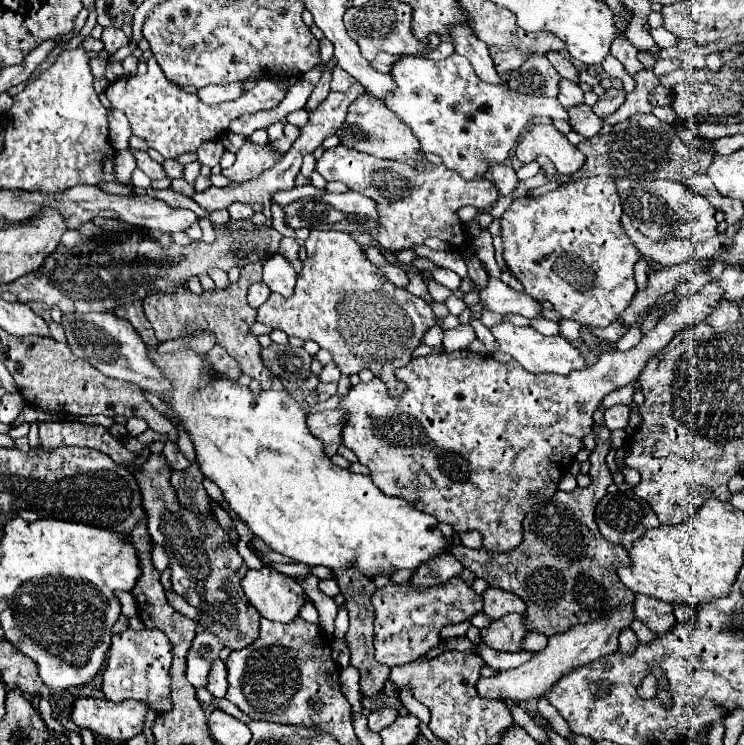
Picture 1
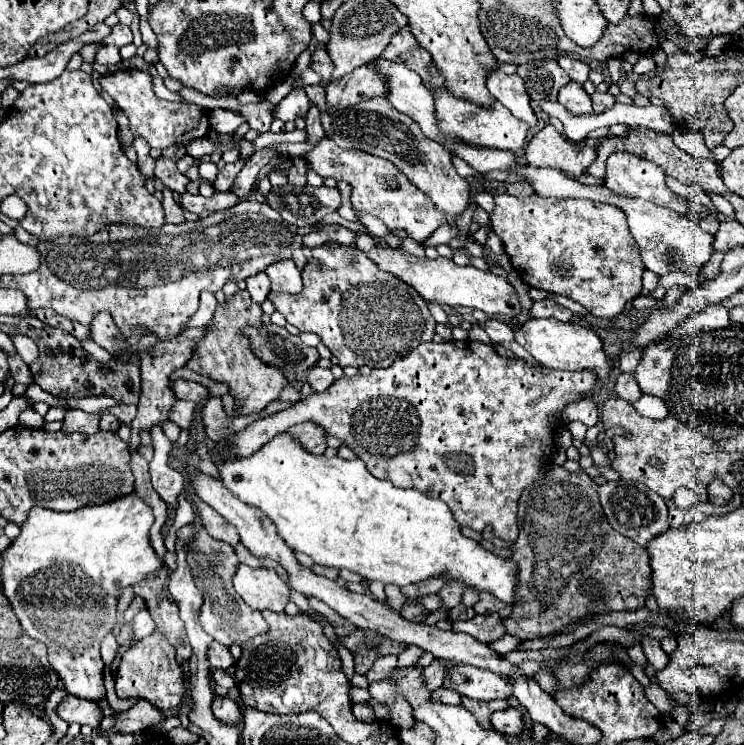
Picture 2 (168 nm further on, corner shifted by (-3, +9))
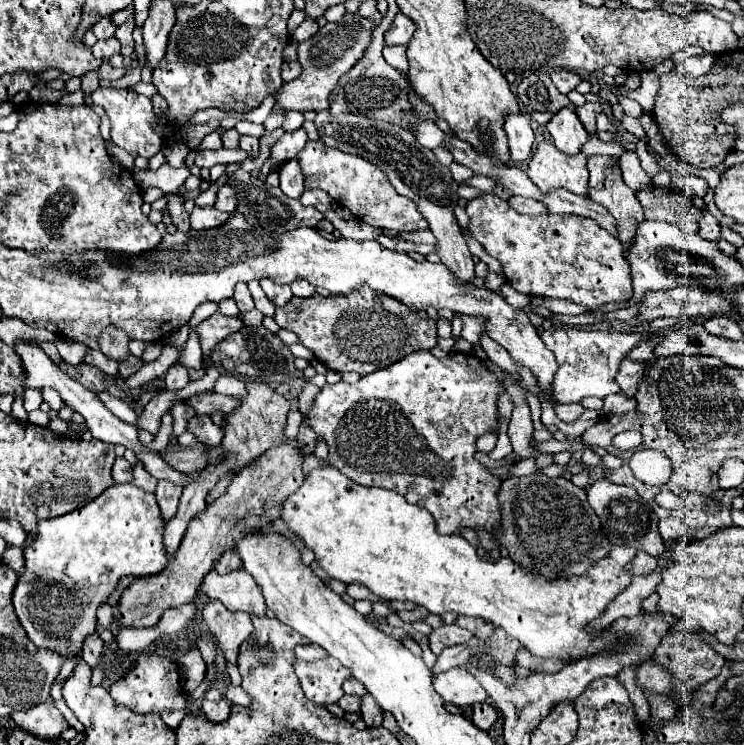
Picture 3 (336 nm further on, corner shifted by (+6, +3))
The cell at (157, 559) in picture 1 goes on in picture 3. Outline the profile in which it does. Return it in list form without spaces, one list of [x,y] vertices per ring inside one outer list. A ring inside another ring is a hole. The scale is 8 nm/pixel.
[[[99,393],[99,399],[119,417],[119,419],[123,419],[123,421],[127,421],[127,423],[131,423],[131,425],[137,425],[137,413],[123,401],[123,399],[117,399],[117,397],[113,397],[113,395],[109,395],[109,393]]]

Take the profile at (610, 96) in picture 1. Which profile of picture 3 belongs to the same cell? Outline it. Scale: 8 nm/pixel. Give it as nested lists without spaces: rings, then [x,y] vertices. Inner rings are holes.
[[[585,103],[583,107],[577,107],[577,115],[579,115],[579,119],[581,119],[581,123],[583,123],[583,127],[591,133],[591,135],[595,135],[595,119],[597,119],[597,115],[601,113],[601,105],[599,103]]]

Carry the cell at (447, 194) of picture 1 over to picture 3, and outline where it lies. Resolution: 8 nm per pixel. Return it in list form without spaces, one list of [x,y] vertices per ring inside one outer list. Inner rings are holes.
[[[307,141],[307,145],[299,151],[301,171],[305,175],[307,189],[323,189],[327,191],[335,203],[347,207],[357,219],[367,221],[379,229],[393,229],[397,233],[413,233],[429,229],[427,221],[417,213],[417,205],[405,197],[401,197],[393,185],[389,183],[387,175],[373,163],[343,153],[339,149],[331,149],[323,145],[323,141]]]

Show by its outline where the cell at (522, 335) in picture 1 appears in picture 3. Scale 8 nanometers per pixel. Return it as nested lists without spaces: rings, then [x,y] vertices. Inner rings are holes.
[[[551,327],[541,331],[541,341],[553,351],[559,365],[551,381],[551,399],[555,403],[581,403],[581,399],[589,395],[607,397],[611,393],[619,393],[615,373],[625,355],[643,339],[645,335],[639,333],[603,333],[575,327]]]

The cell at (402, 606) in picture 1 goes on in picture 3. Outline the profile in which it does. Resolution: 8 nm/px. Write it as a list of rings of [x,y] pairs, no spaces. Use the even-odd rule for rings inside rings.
[[[325,657],[313,663],[297,661],[295,673],[301,681],[305,695],[315,703],[337,703],[343,697],[343,681],[351,677],[347,667],[343,667],[333,657]]]

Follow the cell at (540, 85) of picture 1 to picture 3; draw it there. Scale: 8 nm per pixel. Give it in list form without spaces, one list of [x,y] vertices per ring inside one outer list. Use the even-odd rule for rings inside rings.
[[[547,73],[525,77],[517,87],[517,95],[523,101],[523,111],[529,113],[539,125],[545,125],[561,107],[573,105],[567,95],[555,89]]]

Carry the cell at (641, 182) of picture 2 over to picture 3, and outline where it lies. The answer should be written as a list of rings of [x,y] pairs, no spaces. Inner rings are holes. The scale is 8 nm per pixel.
[[[591,155],[589,157],[589,185],[593,189],[603,189],[603,183],[605,183],[605,175],[607,175],[607,169],[613,169],[617,167],[619,159],[617,157],[611,157],[611,155]]]

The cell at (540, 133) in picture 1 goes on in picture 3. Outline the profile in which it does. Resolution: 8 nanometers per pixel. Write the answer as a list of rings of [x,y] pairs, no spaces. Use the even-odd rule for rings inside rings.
[[[539,143],[531,161],[527,161],[527,175],[541,191],[563,187],[577,195],[587,195],[587,155],[563,155],[551,143]]]

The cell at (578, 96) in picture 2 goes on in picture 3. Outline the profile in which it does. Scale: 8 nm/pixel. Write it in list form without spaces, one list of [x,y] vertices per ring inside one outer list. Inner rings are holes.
[[[571,107],[559,109],[559,113],[555,113],[547,123],[547,131],[553,137],[555,147],[567,155],[577,155],[581,151],[581,145],[589,139],[583,123]]]

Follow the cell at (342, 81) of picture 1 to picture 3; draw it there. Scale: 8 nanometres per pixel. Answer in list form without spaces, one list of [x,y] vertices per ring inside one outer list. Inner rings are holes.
[[[297,61],[285,63],[285,65],[281,67],[281,77],[283,77],[283,81],[293,81],[295,77],[299,77],[301,71],[303,71],[303,69],[301,69],[301,65],[299,65]]]

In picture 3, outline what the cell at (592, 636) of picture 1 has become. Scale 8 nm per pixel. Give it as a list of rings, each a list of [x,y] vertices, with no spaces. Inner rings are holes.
[[[461,667],[433,677],[433,687],[445,703],[453,703],[459,707],[483,703],[487,699],[487,691],[481,687],[481,683]]]

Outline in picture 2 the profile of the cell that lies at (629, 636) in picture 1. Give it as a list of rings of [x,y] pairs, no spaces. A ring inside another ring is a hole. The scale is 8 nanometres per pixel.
[[[638,643],[632,645],[632,647],[628,647],[628,657],[630,657],[630,661],[632,661],[634,665],[646,669],[646,655],[644,655],[644,651],[642,651],[642,647],[640,647]]]

